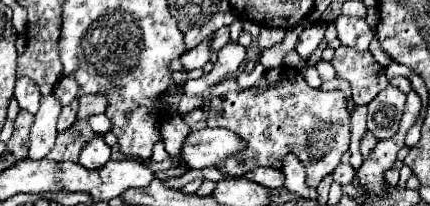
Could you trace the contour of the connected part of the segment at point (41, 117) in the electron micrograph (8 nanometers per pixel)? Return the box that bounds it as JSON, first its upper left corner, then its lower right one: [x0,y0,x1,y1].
[27,94,61,160]

